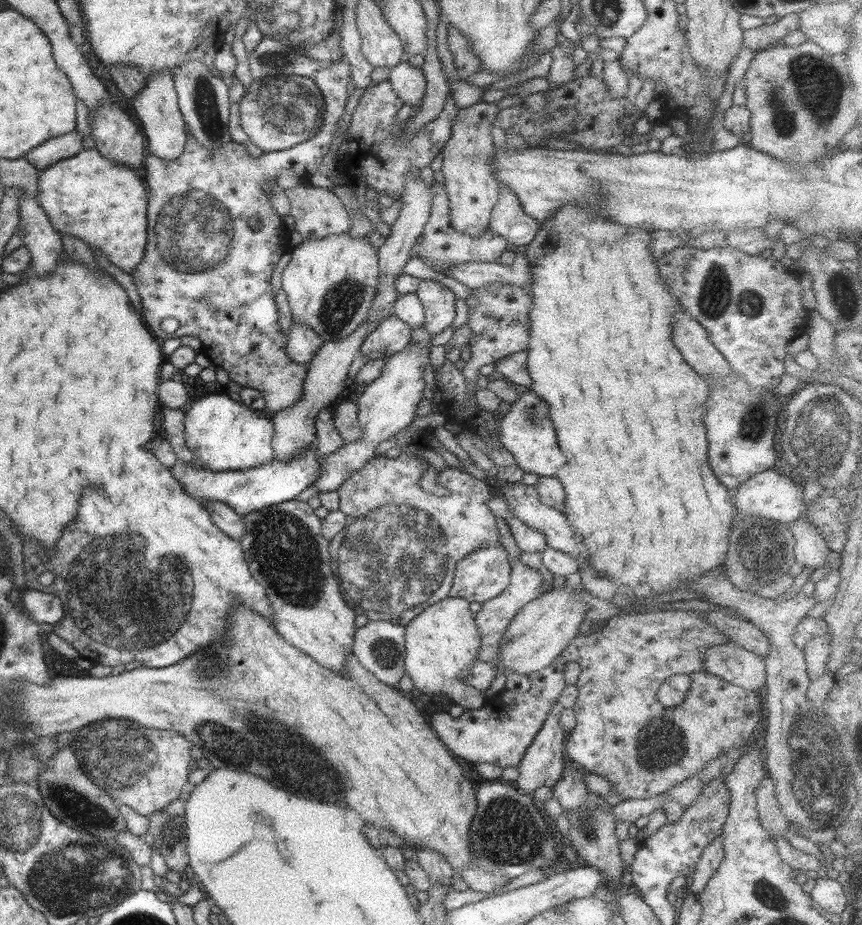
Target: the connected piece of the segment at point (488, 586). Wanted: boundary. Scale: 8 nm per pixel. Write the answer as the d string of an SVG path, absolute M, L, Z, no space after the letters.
M484 544L472 554L459 560L455 568L453 584L449 591L449 597L459 597L472 602L484 603L497 598L510 584L510 571L512 567L508 562L506 549L501 544Z

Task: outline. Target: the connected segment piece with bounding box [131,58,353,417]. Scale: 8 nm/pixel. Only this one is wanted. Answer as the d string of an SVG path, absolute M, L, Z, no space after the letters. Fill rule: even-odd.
M344 58L335 64L324 66L312 78L322 91L326 110L318 135L308 141L285 151L264 152L254 158L245 145L234 141L224 144L218 150L207 150L200 146L192 132L187 130L188 140L184 144L184 152L176 161L160 160L154 154L146 156L144 160L144 182L148 188L148 242L143 260L131 275L141 296L143 308L140 314L145 325L160 342L169 338L181 339L182 336L199 338L202 346L200 352L203 352L216 368L226 370L229 380L237 382L242 388L254 388L262 392L266 406L261 412L269 414L270 417L300 401L307 369L296 364L286 352L287 337L282 334L278 325L280 313L270 282L276 264L284 254L292 251L290 230L260 188L264 183L269 184L270 180L274 180L284 169L290 168L299 175L319 173L318 168L332 146L338 121L344 114L351 93L348 84L353 82L350 66ZM164 318L178 320L179 327L172 334L162 331L160 322Z

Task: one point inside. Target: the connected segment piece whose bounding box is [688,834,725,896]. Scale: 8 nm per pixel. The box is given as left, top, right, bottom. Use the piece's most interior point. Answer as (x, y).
(709, 863)

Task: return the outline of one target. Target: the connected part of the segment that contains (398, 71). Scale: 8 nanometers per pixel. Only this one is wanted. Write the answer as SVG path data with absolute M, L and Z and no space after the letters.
M400 63L390 70L389 81L398 98L413 109L421 106L427 82L421 69Z

